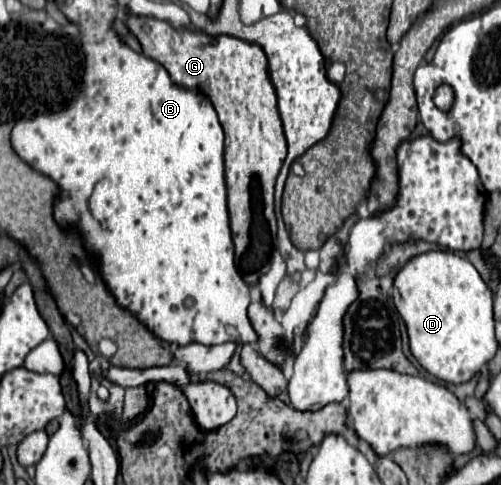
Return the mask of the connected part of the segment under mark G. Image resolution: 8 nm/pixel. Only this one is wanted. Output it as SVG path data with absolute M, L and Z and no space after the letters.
M129 17L127 27L139 39L143 53L159 61L175 83L199 89L215 105L225 131L225 181L235 265L247 285L253 287L271 267L271 255L277 243L273 185L287 155L277 95L267 71L267 57L255 43L229 35L209 37L201 31L173 29L167 21L151 17Z

